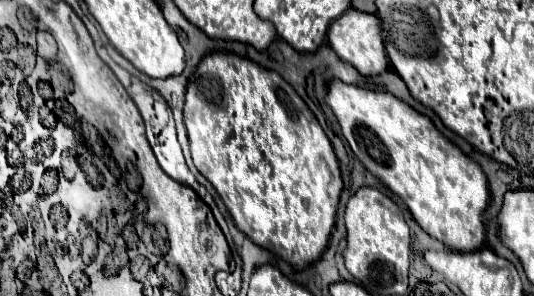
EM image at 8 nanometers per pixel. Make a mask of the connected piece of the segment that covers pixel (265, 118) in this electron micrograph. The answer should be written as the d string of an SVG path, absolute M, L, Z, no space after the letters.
M220 51L220 53L210 53L206 55L200 65L196 67L196 71L190 75L188 81L188 91L186 91L186 103L184 103L184 123L188 129L188 139L190 139L190 151L192 151L192 161L196 165L196 169L214 185L214 189L218 191L218 195L222 197L222 201L226 203L236 227L248 237L252 239L256 245L276 253L278 257L282 257L284 261L288 261L294 269L304 269L308 263L314 263L320 259L322 251L328 245L330 233L334 229L334 221L336 221L336 207L338 207L338 197L342 191L342 177L340 177L340 167L338 167L338 159L336 153L332 149L332 143L328 141L326 133L322 131L318 119L312 115L312 111L308 109L308 105L298 97L298 93L276 73L276 81L272 79L272 73L264 67L260 67L258 63L238 57L234 53L228 51Z

